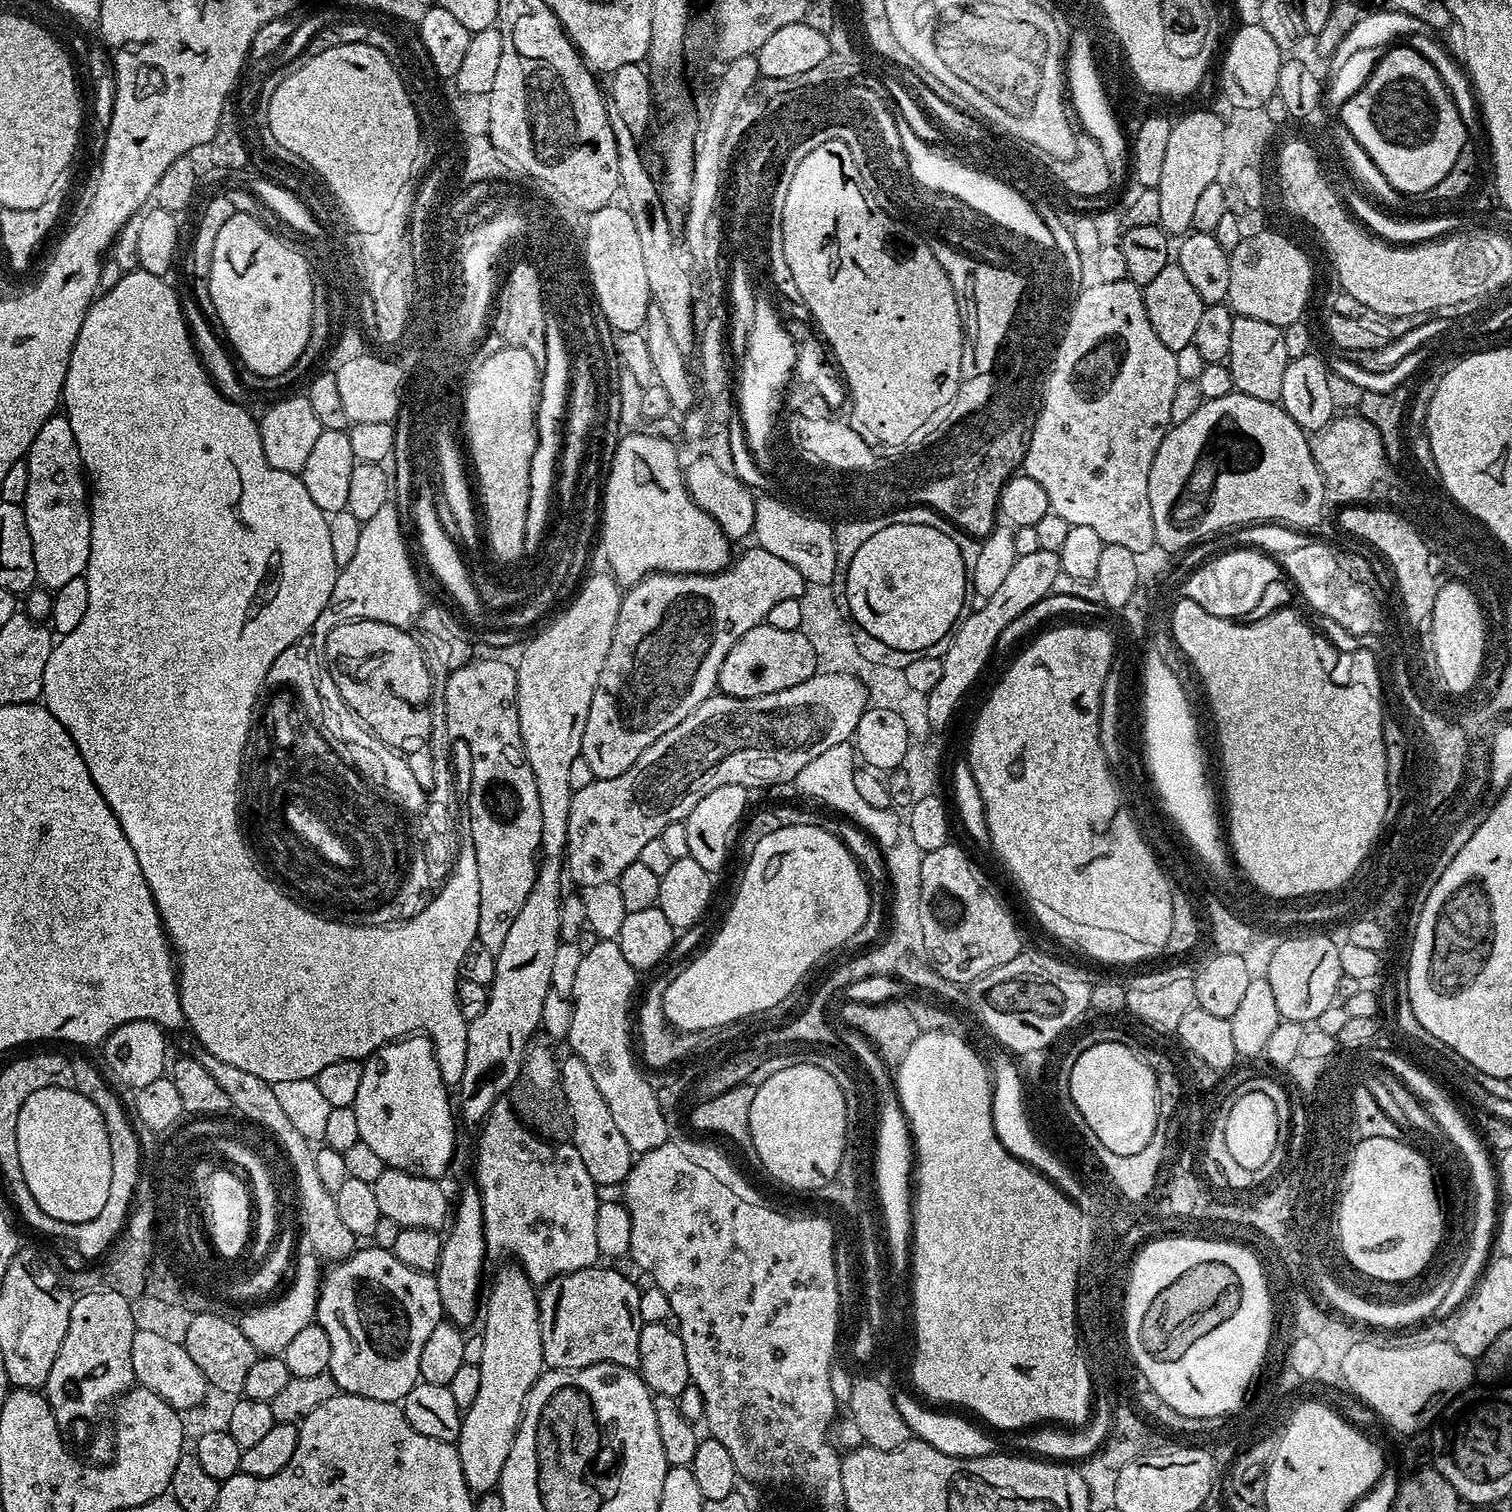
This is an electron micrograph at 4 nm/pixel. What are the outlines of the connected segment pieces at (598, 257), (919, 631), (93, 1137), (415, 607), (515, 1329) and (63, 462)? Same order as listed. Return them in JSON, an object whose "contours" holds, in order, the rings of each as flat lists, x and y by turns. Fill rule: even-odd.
{"contours":[[[616,202,591,213,587,220,588,229,582,239,585,262,596,278,597,292,600,292,600,305,604,306,606,322,617,333,639,333,647,322,647,307,653,301,634,221,626,207]],[[901,522,863,543,842,589,851,619,896,652,924,654,935,649,932,647,957,627,970,586,960,572,960,556,956,556,952,535,932,524]],[[75,1087,71,1088,43,1088,34,1090,26,1102,22,1102,22,1110,18,1110,18,1162,22,1162,22,1178,26,1178,26,1186,30,1186,30,1194,34,1194,34,1200,40,1200,42,1208,58,1218,66,1219,87,1219,89,1214,96,1213,96,1204,104,1201,104,1125,106,1122,100,1120,100,1111,90,1098,77,1092]],[[392,502,380,507,374,513,374,518,363,521,362,535,354,558,350,558,345,568,337,571,334,594,330,594,330,602,326,602,322,614,318,614,316,628,321,633,326,634,334,630,334,626,345,624,348,620,373,620,374,622,386,622,390,626,399,628,411,629,413,627,412,623,422,616,426,599,424,600,423,594,420,593,420,580,416,577,415,570,412,569,412,560,408,557,408,544,404,541,404,533,406,533,406,528,399,524,398,510]],[[511,1266,512,1268,504,1268,496,1276,496,1281,492,1284,492,1289,486,1292,486,1307,482,1312,482,1320,484,1316,484,1341,480,1344,480,1357,478,1363,480,1365,480,1381,478,1382,478,1398,474,1398,474,1402,463,1413,460,1422,460,1439,458,1447,460,1449,460,1461,462,1462,462,1470,464,1477,468,1483,469,1490,474,1494,483,1494,493,1491,500,1483,500,1475,502,1474,502,1466,506,1466,506,1458,510,1454,510,1446,516,1437,516,1428,520,1425,520,1418,524,1415,524,1402,528,1399,530,1390,534,1386,534,1382,539,1378,541,1372,545,1371,544,1351,542,1350,542,1330,540,1329,540,1302,538,1299,537,1285,532,1283,532,1279,524,1273,523,1268,519,1266]],[[53,414,28,448,28,481,23,502,26,530,30,530,30,546,34,550,36,579,45,589,66,586,88,571,92,510,90,492,86,487,84,463,74,442,68,417]]]}

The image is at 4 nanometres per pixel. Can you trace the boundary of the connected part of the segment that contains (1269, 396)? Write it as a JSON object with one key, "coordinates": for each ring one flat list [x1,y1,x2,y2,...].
{"coordinates":[[1234,315,1234,327,1230,333,1230,354,1226,363,1235,391,1250,398,1262,398,1262,402,1277,403,1282,394,1282,378,1286,375,1288,362,1283,328,1270,322,1258,322,1258,318]]}

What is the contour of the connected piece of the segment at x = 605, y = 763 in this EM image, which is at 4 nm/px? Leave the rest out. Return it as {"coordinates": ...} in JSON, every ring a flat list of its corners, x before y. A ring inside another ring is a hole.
{"coordinates":[[752,546,749,552,744,552,741,556,739,553,727,568,720,572,711,572,709,576,654,572,650,576,643,576,638,583,631,585,623,593,620,602,614,638,610,642,610,654,606,654,606,662,602,662,602,674,598,674,598,686,594,690,594,698,590,698,590,714,586,714,586,730,582,734,580,754,586,758,586,762,590,762,593,777,597,780,605,780,606,778,618,778,618,774,626,774,626,770,630,770,630,766,634,766,634,762,638,762,640,755,654,742,658,742,658,738,662,738,662,734,674,730,674,726,678,726,678,722,682,722,691,712,698,710,698,706,702,706,702,702,706,702,717,691,718,670,722,670,722,662,726,662,726,654,730,654,730,650,736,645,738,638,742,638,742,634,754,630,759,624,765,623,770,610,774,606,778,606,778,602,799,600,805,587,802,574,798,574,798,570,794,570,794,566,790,566,790,562,777,558,775,554,770,554,770,550,759,546]]}

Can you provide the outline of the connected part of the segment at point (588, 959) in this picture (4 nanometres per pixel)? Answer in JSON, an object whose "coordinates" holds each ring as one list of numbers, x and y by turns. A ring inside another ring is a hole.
{"coordinates":[[597,939,596,943,587,949,588,952,576,964,576,973,572,976,572,996,576,1001,572,1004,572,1021,568,1024,568,1044,571,1055,577,1056,590,1070,590,1078,606,1098,606,1106,610,1106,610,1114,622,1138,626,1138,626,1146,634,1154,649,1152,658,1146,669,1143,668,1128,670,1122,663,1117,659,1109,657,1089,642,1073,636,1069,632,1061,632,1048,634,1052,634,1040,628,1037,628,1007,632,1004,632,991,636,988,638,974,626,962,622,955,620,945,615,940]]}

